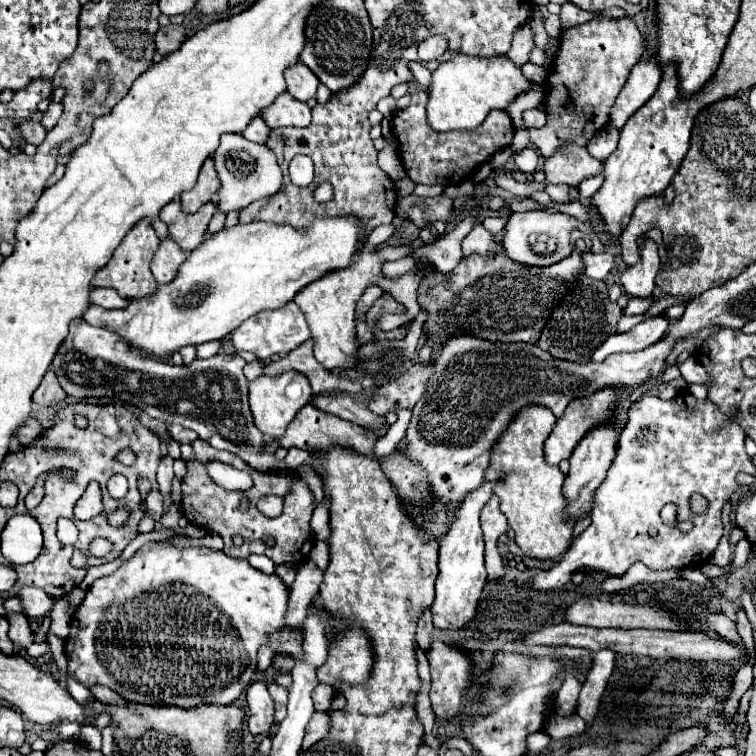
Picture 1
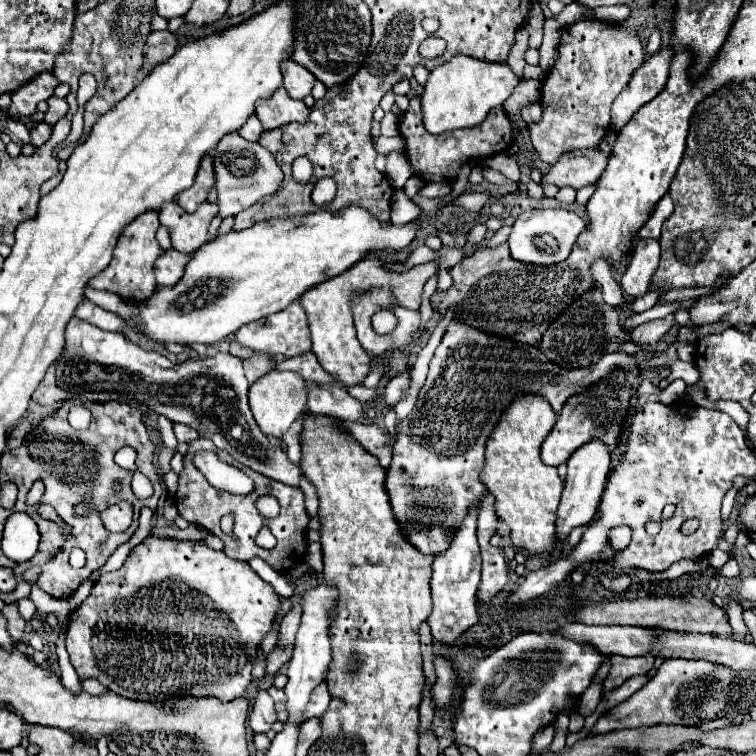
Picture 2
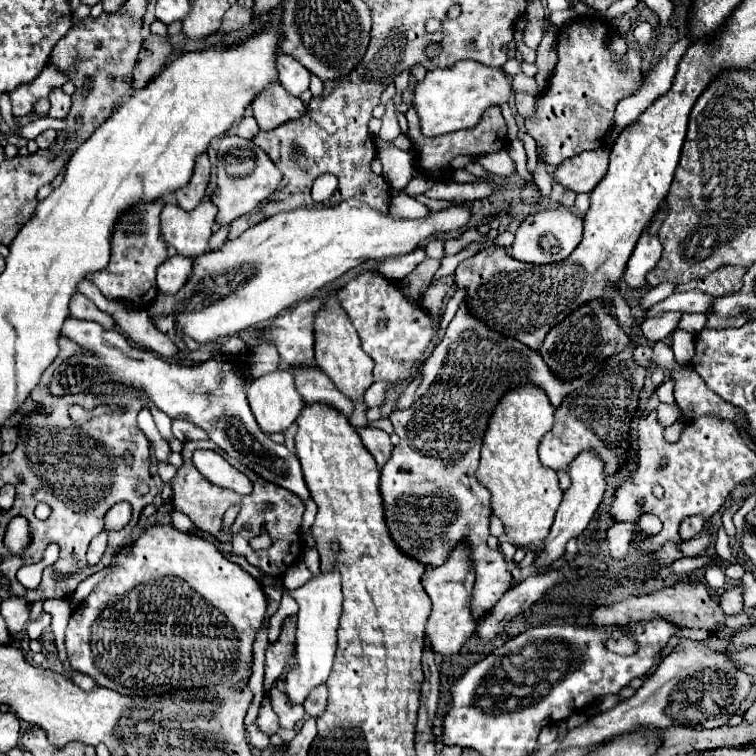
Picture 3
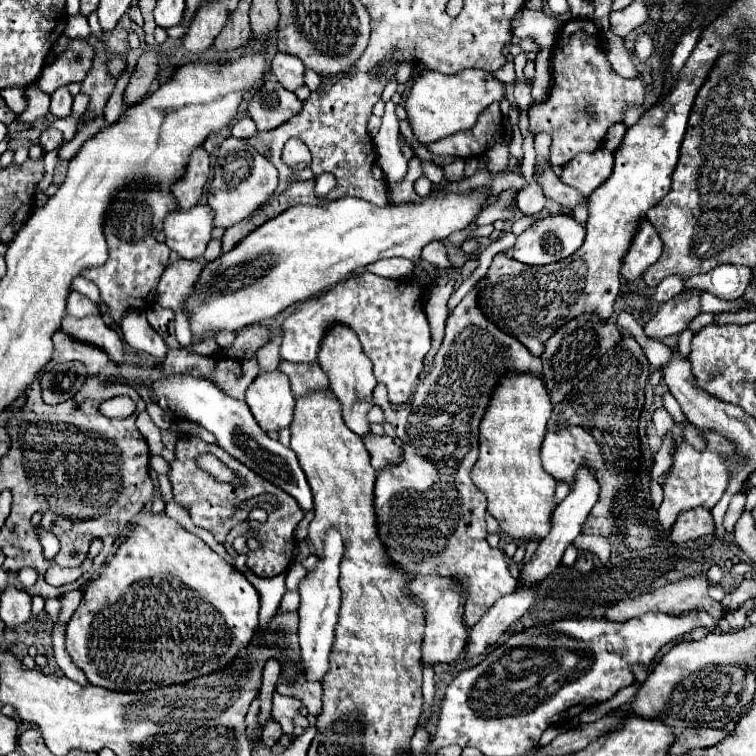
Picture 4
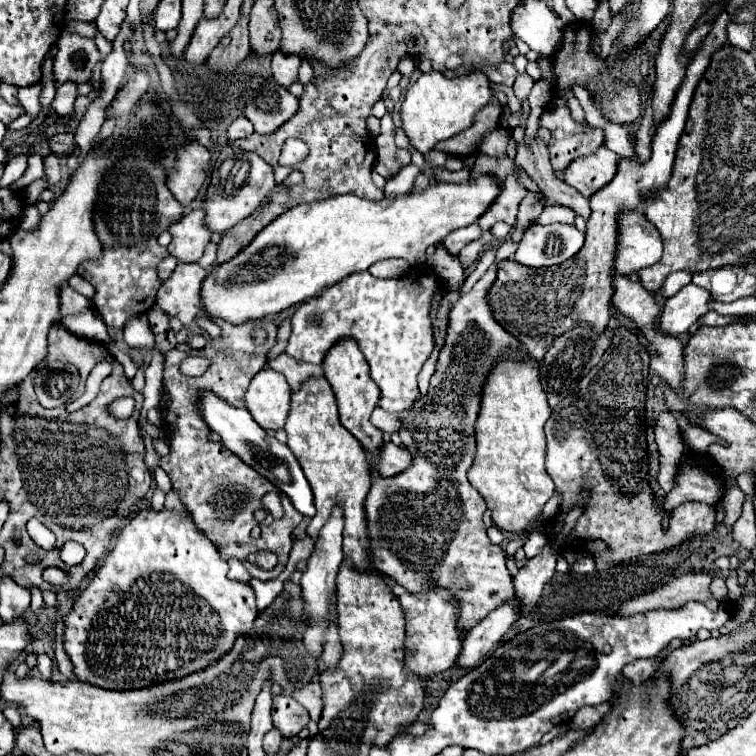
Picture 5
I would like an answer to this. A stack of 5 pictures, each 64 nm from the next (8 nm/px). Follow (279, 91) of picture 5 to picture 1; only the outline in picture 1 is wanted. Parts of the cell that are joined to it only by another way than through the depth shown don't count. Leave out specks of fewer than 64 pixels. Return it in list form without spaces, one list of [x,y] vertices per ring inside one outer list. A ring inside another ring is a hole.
[[[282,92],[268,108],[260,112],[260,118],[268,128],[284,128],[284,126],[308,126],[310,124],[310,108],[306,102],[294,100],[288,92]]]

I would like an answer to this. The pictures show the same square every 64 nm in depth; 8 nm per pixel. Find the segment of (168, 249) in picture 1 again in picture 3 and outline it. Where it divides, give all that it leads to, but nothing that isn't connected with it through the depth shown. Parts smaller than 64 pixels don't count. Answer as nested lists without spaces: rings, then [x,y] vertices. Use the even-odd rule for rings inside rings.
[[[174,256],[168,258],[158,268],[158,290],[162,294],[176,294],[192,276],[194,260],[186,256]]]

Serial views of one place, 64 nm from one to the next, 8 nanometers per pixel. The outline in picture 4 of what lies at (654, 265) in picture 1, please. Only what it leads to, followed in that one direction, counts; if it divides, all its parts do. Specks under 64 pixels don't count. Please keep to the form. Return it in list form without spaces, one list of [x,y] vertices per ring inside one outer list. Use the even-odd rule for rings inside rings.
[[[642,218],[636,234],[632,238],[632,244],[628,246],[628,250],[624,254],[620,274],[628,282],[634,282],[636,278],[640,278],[646,272],[646,268],[650,268],[654,262],[658,262],[660,254],[662,254],[662,240],[658,236],[658,230],[646,218]]]

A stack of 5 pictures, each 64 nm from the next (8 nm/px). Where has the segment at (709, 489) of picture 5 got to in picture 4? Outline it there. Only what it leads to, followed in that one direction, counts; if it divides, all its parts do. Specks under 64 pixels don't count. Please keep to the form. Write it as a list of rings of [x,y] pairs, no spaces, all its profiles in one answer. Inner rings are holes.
[[[704,430],[704,434],[708,438],[706,450],[698,452],[692,446],[688,446],[686,442],[676,446],[676,450],[674,450],[674,468],[666,478],[664,502],[658,508],[658,520],[660,520],[660,526],[664,532],[668,532],[672,528],[676,516],[682,510],[690,510],[690,508],[698,508],[698,506],[708,508],[708,510],[714,508],[728,486],[726,460],[728,458],[740,460],[736,456],[736,448],[730,444],[730,440],[724,440],[724,436],[720,436],[718,432],[712,432],[712,430]]]

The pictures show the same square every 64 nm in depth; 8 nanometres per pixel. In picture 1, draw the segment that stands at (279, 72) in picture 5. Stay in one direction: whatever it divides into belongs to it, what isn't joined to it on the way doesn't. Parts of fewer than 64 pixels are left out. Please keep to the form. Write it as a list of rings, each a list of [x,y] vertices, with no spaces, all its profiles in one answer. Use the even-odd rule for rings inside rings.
[[[292,64],[284,70],[286,76],[286,90],[300,102],[306,102],[310,98],[316,96],[316,88],[320,84],[320,80],[316,78],[316,74],[312,74],[312,70],[304,64]]]

